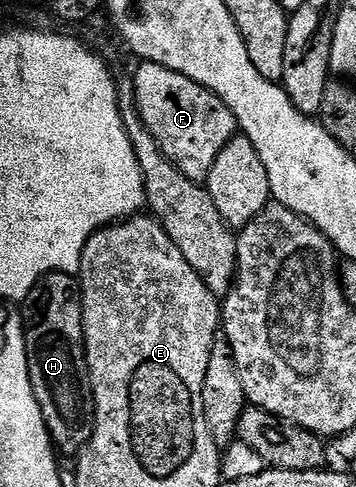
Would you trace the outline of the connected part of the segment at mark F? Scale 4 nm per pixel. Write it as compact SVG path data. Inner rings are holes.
M144 62L139 66L134 91L135 109L140 113L142 122L158 142L162 154L179 172L197 182L207 181L214 158L218 158L218 154L222 154L222 146L237 135L238 125L234 114L222 98L198 86L198 82L161 64Z

